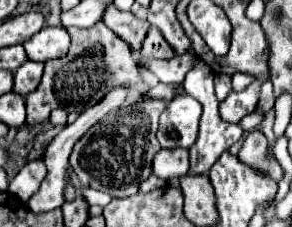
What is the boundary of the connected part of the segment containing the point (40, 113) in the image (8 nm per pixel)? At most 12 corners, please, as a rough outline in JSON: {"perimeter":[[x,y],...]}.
{"perimeter":[[105,23],[69,27],[69,53],[47,61],[25,97],[27,125],[81,113],[145,67]]}

